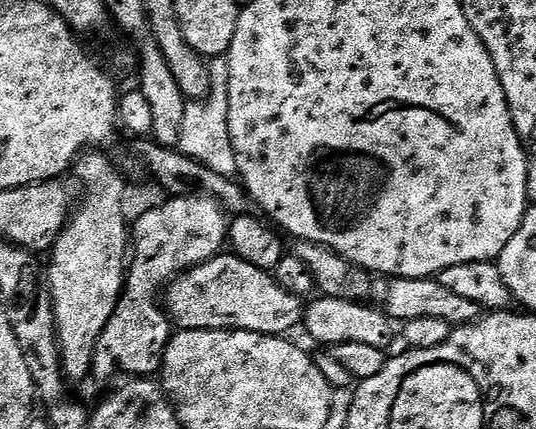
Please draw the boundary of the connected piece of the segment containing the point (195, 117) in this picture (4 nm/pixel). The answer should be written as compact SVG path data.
M217 58L209 64L211 90L203 100L190 100L183 110L183 134L179 136L177 148L187 158L215 170L215 174L230 178L237 176L235 146L231 146L229 129L229 62Z

